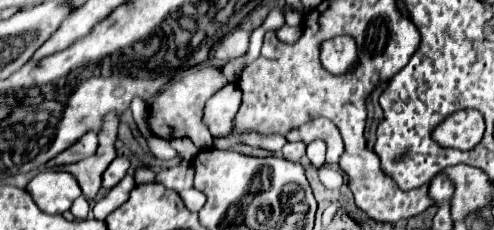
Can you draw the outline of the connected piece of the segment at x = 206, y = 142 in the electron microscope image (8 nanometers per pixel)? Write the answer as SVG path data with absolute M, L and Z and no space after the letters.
M202 66L180 80L174 80L170 86L166 86L162 92L158 92L150 102L150 132L162 140L174 140L174 138L190 138L198 150L212 148L212 136L208 132L208 126L202 122L204 104L210 96L214 96L224 84L230 80L222 74L216 66Z

